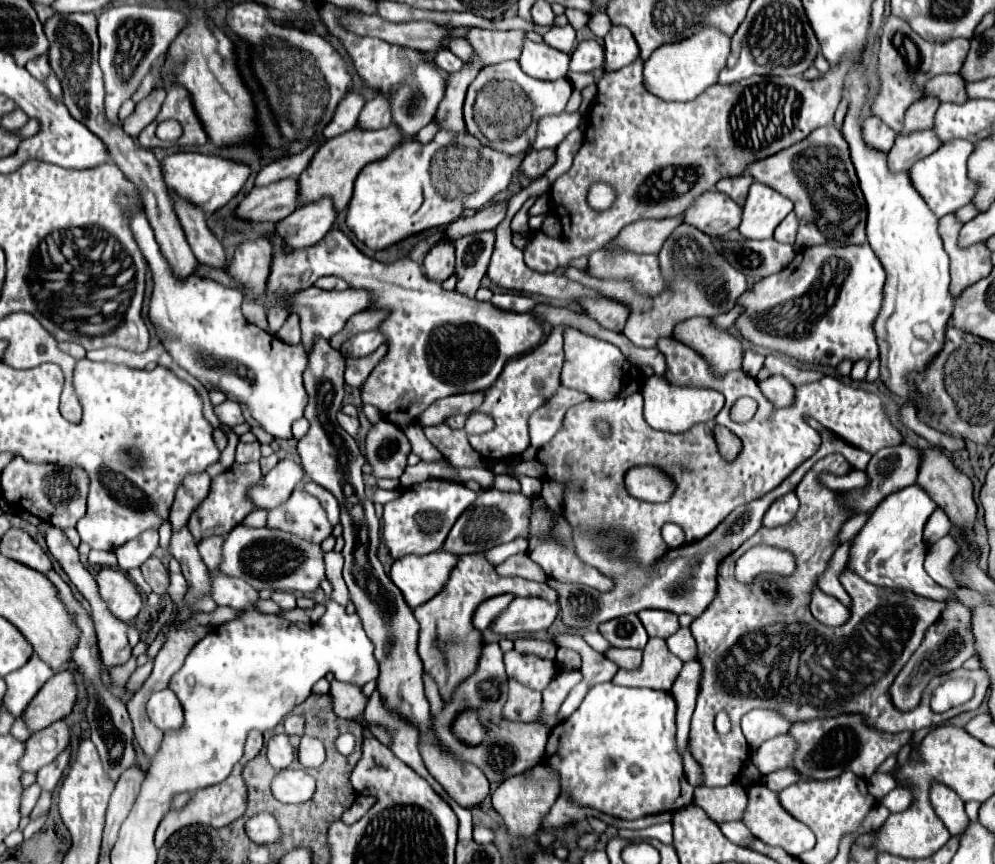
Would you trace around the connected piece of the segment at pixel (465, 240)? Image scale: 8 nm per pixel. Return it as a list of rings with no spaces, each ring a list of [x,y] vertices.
[[[494,231],[476,233],[472,237],[462,237],[454,243],[456,247],[456,291],[474,297],[480,287],[482,277],[486,275],[492,245],[494,245]]]

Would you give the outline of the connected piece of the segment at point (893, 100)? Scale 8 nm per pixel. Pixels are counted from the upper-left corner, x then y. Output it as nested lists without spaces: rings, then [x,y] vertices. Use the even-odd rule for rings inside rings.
[[[890,15],[882,27],[878,47],[878,93],[872,101],[872,115],[882,119],[896,133],[902,131],[906,109],[922,95],[922,87],[928,79],[942,73],[958,73],[970,49],[968,39],[952,39],[946,43],[928,43],[914,33],[906,21]]]

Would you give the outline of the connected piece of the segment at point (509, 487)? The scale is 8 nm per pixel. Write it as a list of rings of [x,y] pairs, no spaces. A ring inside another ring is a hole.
[[[496,475],[494,487],[500,491],[520,491],[520,483],[510,475]]]

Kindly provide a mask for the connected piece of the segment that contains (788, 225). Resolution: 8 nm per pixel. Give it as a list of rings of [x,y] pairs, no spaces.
[[[790,213],[790,215],[786,215],[786,219],[776,227],[776,231],[774,231],[774,239],[780,241],[780,243],[790,243],[790,245],[794,245],[796,229],[798,229],[796,215]]]

